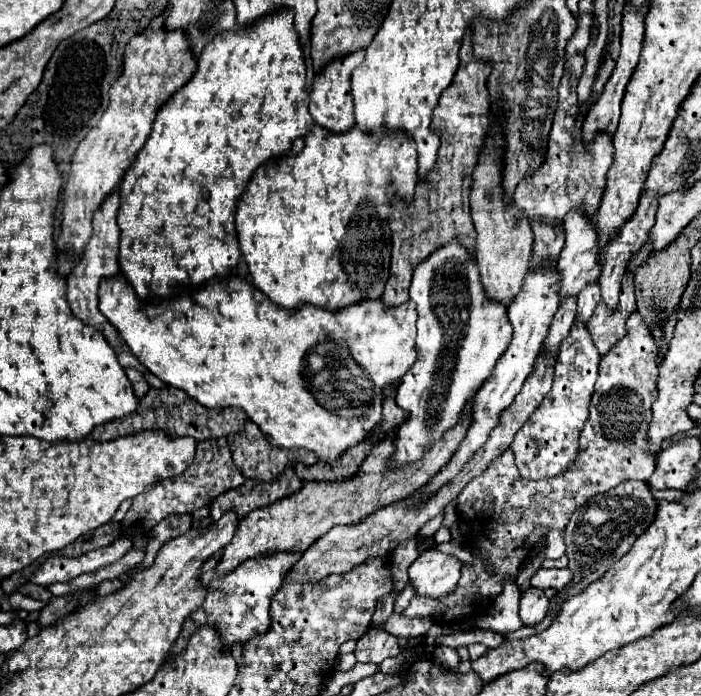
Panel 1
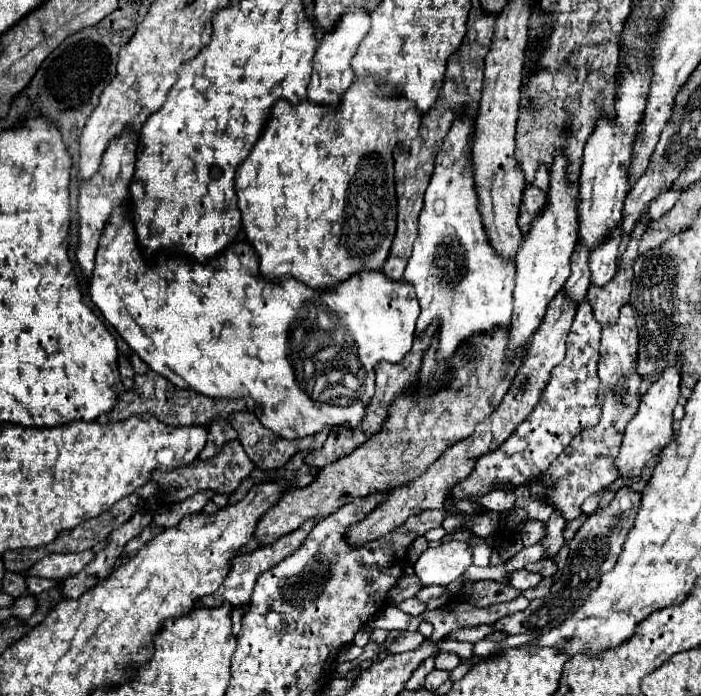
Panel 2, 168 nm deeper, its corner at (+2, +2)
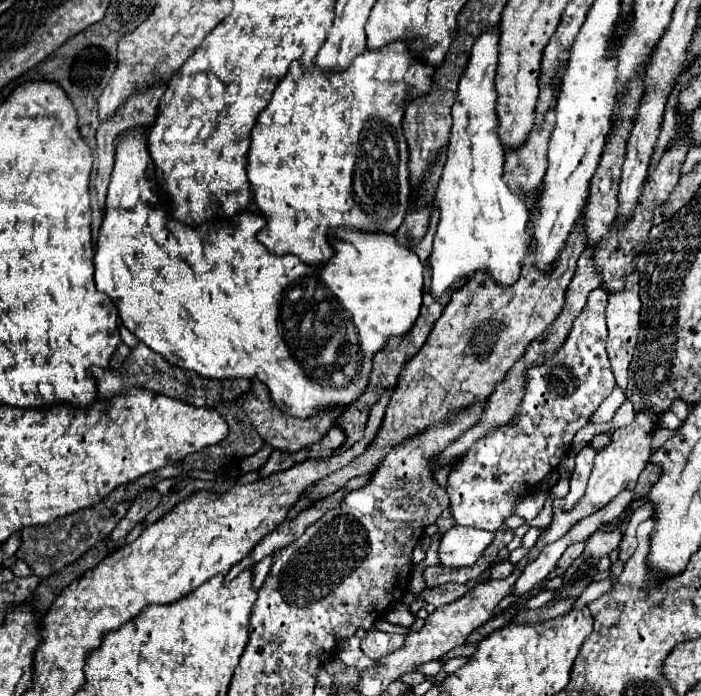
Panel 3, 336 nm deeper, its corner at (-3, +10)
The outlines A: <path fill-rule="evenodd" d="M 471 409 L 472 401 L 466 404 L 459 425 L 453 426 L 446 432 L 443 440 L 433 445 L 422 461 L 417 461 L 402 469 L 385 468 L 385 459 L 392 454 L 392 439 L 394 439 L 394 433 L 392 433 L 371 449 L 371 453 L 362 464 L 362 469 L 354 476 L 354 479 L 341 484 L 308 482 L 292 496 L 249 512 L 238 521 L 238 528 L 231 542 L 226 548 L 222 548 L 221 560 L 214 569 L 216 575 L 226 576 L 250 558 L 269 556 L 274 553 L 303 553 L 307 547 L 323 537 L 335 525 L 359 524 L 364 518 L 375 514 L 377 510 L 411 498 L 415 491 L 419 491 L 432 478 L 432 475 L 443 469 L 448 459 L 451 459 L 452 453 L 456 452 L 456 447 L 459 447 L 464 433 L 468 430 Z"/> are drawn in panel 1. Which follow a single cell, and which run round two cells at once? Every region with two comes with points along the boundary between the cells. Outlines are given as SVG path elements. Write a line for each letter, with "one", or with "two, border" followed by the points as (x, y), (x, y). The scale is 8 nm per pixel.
A: one

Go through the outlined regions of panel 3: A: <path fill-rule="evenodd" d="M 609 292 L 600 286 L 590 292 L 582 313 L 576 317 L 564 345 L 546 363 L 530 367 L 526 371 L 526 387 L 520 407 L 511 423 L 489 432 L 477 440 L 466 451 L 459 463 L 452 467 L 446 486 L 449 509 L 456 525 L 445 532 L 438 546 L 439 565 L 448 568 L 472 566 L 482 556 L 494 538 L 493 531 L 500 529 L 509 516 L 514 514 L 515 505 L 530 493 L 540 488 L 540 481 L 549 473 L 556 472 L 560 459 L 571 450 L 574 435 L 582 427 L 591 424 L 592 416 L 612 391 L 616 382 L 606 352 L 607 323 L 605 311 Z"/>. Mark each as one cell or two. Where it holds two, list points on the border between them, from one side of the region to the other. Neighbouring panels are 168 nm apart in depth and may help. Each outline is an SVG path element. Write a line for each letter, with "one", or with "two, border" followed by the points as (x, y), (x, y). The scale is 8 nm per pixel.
A: two, border (456, 525), (468, 524), (492, 531)

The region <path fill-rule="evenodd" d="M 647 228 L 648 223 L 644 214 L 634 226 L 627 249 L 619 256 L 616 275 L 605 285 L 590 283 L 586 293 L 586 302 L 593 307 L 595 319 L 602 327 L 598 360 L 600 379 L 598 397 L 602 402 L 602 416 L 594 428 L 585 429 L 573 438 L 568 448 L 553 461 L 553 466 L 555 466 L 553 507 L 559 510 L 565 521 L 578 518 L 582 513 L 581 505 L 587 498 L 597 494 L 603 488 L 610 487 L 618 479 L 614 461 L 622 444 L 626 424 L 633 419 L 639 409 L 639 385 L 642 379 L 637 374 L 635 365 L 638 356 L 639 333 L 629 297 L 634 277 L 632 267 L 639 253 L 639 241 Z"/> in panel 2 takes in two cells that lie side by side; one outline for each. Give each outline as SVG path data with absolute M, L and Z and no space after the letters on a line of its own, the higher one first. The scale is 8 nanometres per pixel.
M644 214L634 226L627 249L619 256L616 275L605 285L593 283L589 285L586 302L589 302L593 307L595 319L601 324L601 327L618 320L621 308L624 304L629 303L634 277L632 267L639 253L639 241L647 228L648 223L646 223L646 215Z
M630 303L624 304L618 320L601 329L598 375L600 379L599 401L602 402L602 416L594 428L585 429L573 438L568 448L553 461L555 466L555 496L553 507L559 510L565 521L580 516L581 505L601 489L610 487L618 479L614 461L617 458L622 437L637 409L639 409L639 388L642 382L637 374L635 362L639 348L639 333L634 310Z

